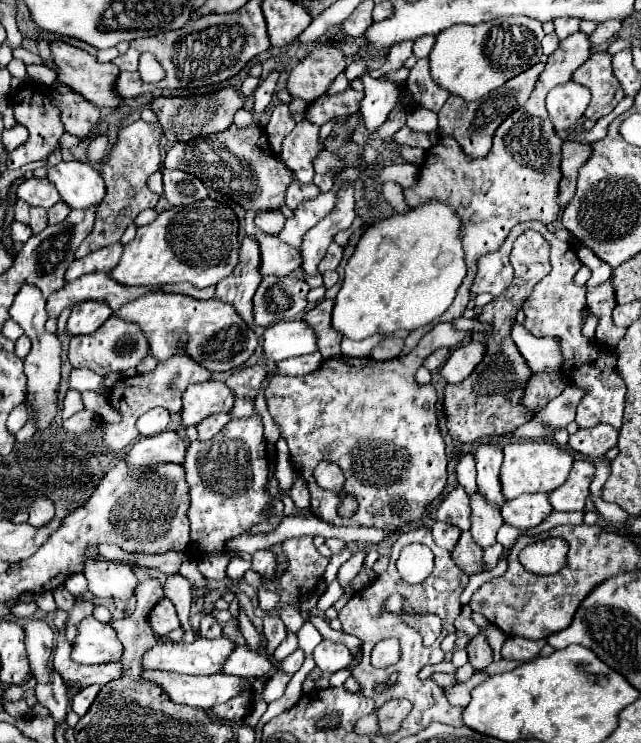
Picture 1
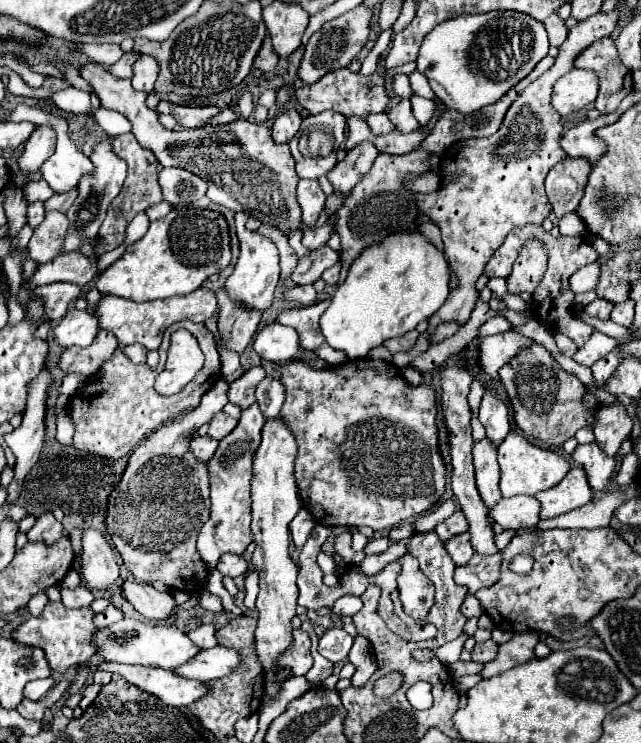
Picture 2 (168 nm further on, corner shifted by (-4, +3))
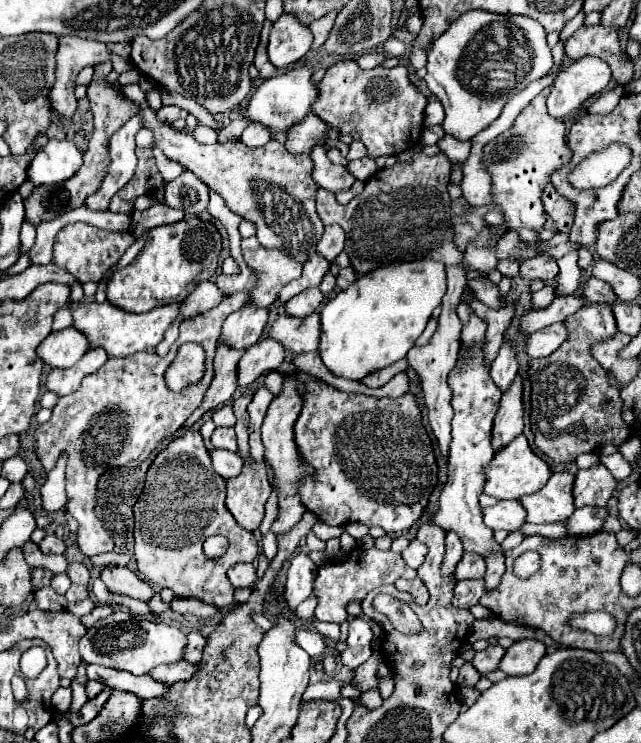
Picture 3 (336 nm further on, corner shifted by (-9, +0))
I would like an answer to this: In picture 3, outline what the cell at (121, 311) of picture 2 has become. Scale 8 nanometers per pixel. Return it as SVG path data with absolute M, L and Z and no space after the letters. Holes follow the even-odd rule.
M110 301L104 303L88 303L72 309L74 325L88 337L90 347L104 347L108 351L108 357L126 357L138 351L146 351L150 347L156 347L170 325L174 325L180 317L180 305L164 305L160 309L152 309L142 315L124 313L124 309L116 309Z

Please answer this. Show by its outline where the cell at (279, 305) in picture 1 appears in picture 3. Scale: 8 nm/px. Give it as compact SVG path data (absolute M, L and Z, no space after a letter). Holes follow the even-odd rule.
M312 287L312 289L306 289L304 293L292 297L292 299L288 301L286 309L288 309L288 313L294 315L294 317L306 317L308 313L312 313L312 311L318 309L318 305L322 303L322 299L324 299L322 291L320 291L318 287Z

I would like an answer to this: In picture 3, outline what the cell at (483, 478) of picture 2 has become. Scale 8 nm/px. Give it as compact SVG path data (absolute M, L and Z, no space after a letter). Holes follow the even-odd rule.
M514 379L512 387L508 393L504 393L502 401L500 401L500 409L496 413L494 419L494 427L492 427L492 449L502 449L504 445L508 445L508 441L512 441L514 437L518 437L524 429L524 407L522 407L522 383L520 379Z

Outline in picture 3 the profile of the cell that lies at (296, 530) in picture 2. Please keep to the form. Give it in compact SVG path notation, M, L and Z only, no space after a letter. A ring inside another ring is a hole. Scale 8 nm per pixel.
M296 553L292 557L292 565L288 569L288 579L286 579L286 593L284 593L290 613L294 613L296 605L302 603L312 593L312 581L316 569L318 567L310 561L306 553Z

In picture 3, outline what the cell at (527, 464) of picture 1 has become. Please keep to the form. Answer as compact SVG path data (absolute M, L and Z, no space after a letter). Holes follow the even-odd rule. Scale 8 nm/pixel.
M518 435L512 443L508 443L504 449L496 453L496 457L486 467L486 487L484 493L496 497L498 500L520 499L528 493L536 493L542 489L544 483L548 483L548 477L552 477L552 469L546 461L542 461L528 445L528 439L524 435Z

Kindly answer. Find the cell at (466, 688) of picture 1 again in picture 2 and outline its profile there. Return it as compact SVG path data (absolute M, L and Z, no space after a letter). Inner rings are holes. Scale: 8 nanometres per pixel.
M521 632L515 634L509 642L505 642L503 646L499 646L499 654L493 662L485 664L483 668L483 678L491 678L497 676L501 672L511 670L517 664L529 662L535 658L535 644L539 642L535 632Z

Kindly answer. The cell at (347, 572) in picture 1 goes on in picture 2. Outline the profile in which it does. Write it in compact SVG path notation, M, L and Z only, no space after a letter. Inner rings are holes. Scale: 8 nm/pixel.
M383 536L383 538L373 538L369 544L367 544L367 548L365 548L365 552L367 554L375 554L375 552L385 552L387 548L389 548L389 538L387 536Z

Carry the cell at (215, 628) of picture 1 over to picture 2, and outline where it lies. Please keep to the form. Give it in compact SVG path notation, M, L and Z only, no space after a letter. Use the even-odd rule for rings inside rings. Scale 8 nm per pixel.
M213 624L197 626L197 628L189 630L187 636L191 638L191 642L193 642L199 650L207 650L207 648L217 646L217 642L215 642L215 626L213 626Z

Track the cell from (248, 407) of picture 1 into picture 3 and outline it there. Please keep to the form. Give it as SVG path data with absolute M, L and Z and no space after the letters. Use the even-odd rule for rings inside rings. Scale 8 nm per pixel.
M226 403L224 407L220 407L220 409L216 409L214 411L214 415L212 415L212 421L218 425L218 427L222 427L222 425L236 425L236 415L234 415L234 411L232 411L232 403Z

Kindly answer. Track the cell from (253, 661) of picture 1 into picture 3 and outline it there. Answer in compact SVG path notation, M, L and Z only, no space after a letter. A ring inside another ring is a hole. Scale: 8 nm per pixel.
M178 661L178 663L168 663L168 665L158 665L150 671L150 675L162 683L178 683L178 681L188 681L188 677L196 675L200 671L200 665L190 665L188 661Z

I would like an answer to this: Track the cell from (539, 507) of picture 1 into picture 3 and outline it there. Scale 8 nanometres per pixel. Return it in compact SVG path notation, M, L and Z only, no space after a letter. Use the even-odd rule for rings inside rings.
M498 501L494 507L486 507L482 511L484 523L490 529L506 529L506 531L518 531L526 523L526 509L520 505L520 501Z

